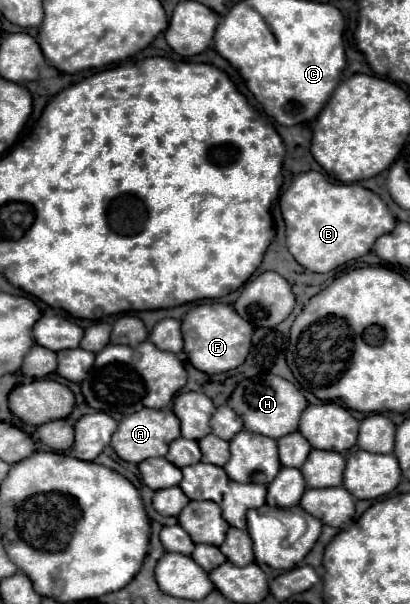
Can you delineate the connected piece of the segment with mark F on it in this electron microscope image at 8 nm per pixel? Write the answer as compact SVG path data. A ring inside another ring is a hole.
M211 302L211 304L199 304L191 308L181 322L181 330L185 340L183 350L189 362L205 374L221 374L241 366L251 348L253 326L247 324L247 320L243 320L229 304Z

